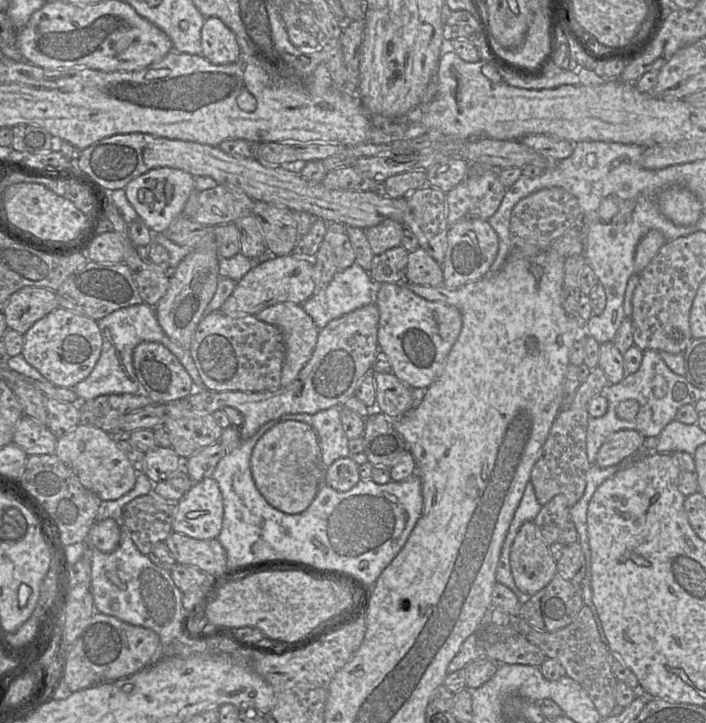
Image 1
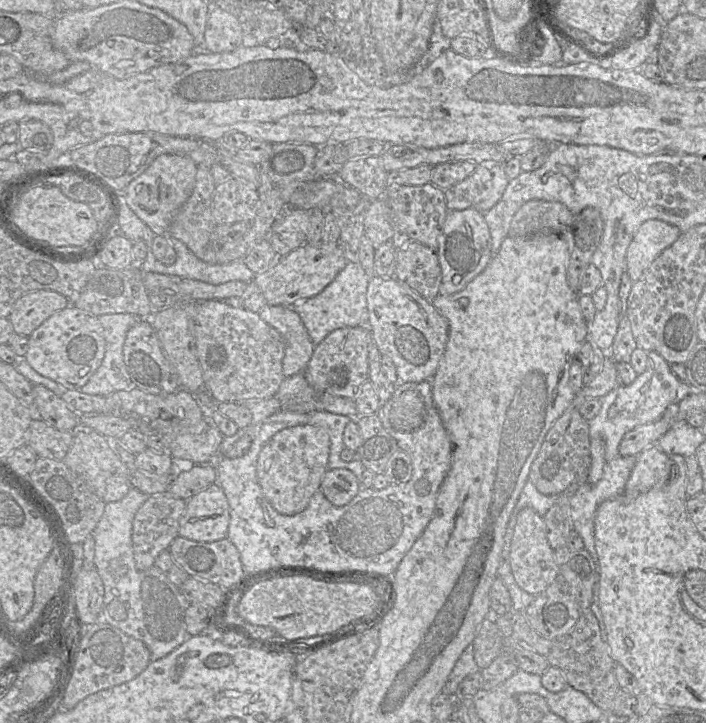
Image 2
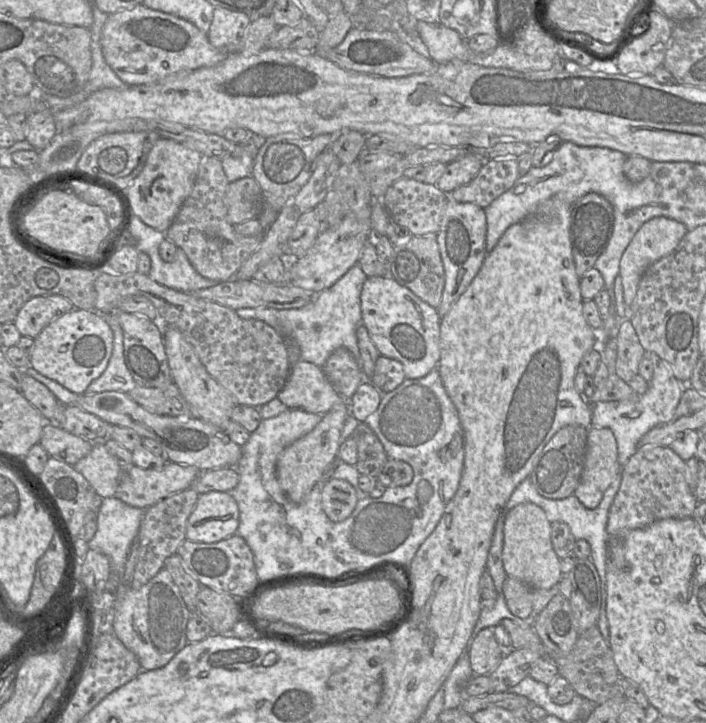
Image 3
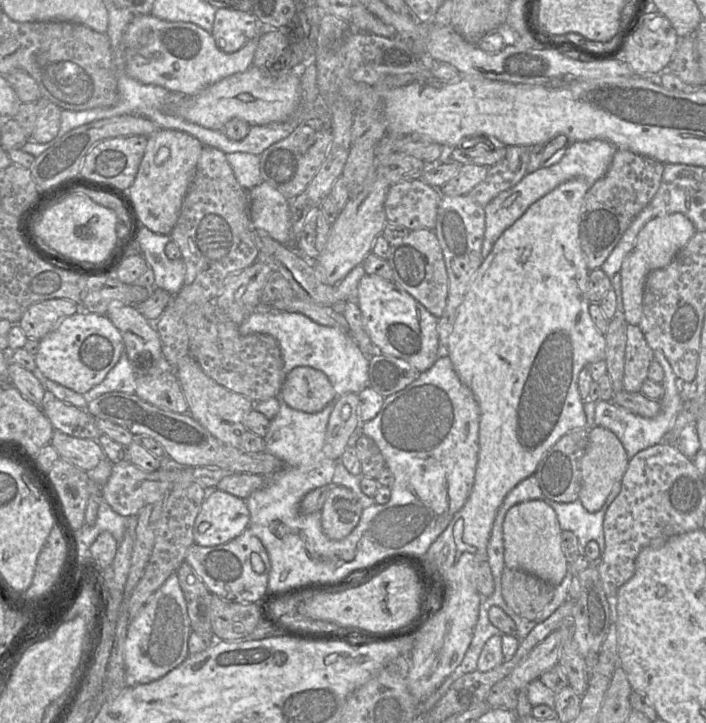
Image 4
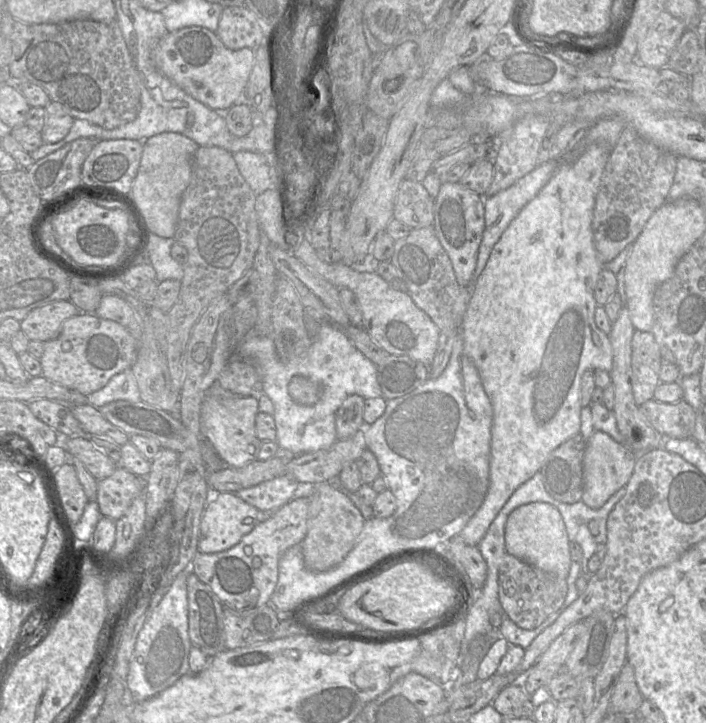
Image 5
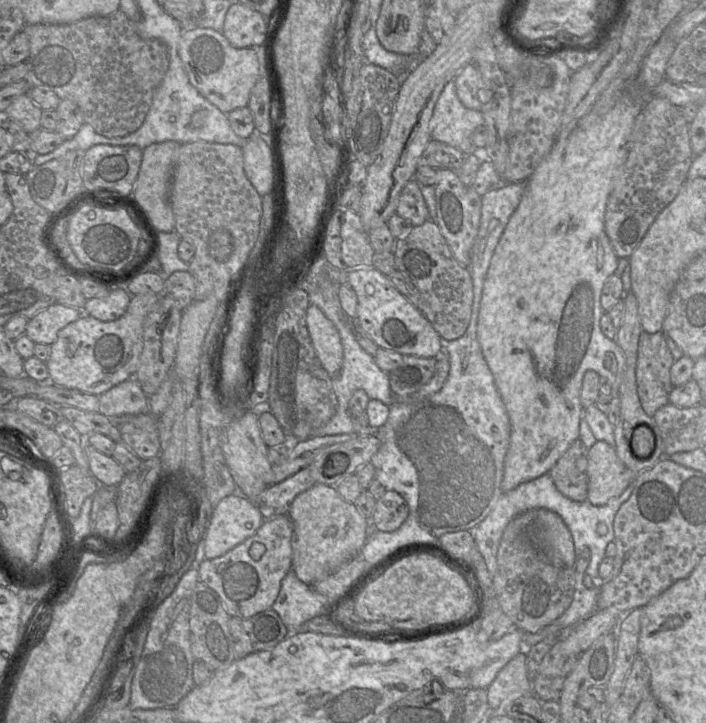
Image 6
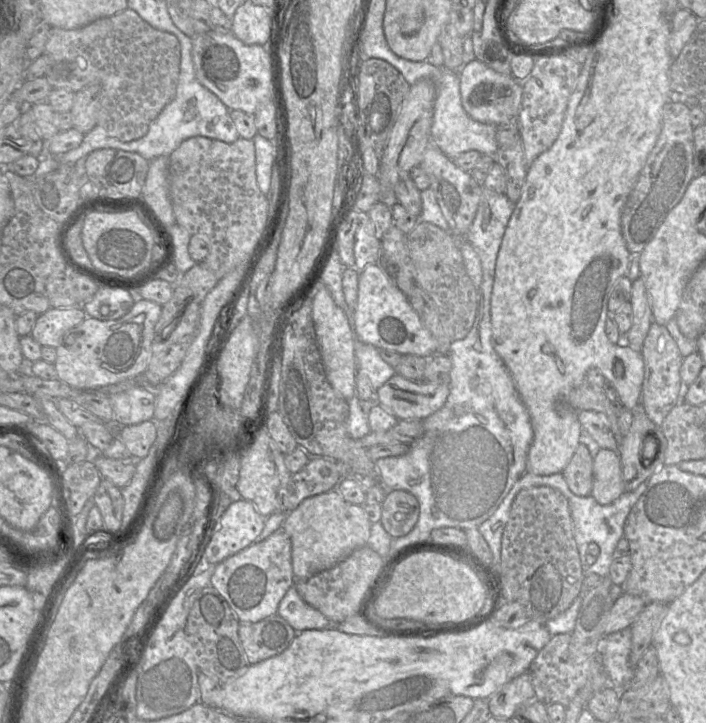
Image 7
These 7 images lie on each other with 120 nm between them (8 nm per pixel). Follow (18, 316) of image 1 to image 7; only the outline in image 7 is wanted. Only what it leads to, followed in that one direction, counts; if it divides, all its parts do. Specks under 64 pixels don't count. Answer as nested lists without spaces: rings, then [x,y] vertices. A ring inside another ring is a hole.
[[[83,305],[49,308],[38,315],[31,337],[41,346],[57,348],[65,333],[79,325],[86,317]]]

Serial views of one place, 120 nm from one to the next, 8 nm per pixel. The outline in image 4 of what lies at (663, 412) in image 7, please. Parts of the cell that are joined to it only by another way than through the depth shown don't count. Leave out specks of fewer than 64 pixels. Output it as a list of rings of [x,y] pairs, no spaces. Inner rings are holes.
[[[628,325],[626,335],[623,388],[629,393],[638,393],[648,379],[654,351],[648,346],[638,326]]]

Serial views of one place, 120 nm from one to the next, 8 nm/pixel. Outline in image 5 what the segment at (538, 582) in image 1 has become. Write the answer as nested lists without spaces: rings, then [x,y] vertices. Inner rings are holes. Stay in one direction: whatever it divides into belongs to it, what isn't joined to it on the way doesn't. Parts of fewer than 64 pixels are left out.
[[[531,502],[517,507],[505,525],[505,550],[546,573],[566,579],[572,563],[569,538],[560,512],[545,502]]]

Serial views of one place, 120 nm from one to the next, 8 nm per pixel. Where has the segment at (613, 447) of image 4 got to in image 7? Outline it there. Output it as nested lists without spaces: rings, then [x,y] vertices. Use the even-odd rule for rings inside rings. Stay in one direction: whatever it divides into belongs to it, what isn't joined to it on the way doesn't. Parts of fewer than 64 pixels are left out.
[[[600,448],[593,458],[593,487],[591,495],[600,505],[613,503],[625,491],[618,452]]]

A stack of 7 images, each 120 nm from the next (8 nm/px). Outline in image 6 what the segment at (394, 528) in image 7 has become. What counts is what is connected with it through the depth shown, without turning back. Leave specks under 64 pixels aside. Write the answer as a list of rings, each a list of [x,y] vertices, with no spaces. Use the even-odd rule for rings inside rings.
[[[387,490],[376,501],[371,520],[379,531],[393,532],[404,523],[408,515],[409,506],[406,500],[398,492]]]

